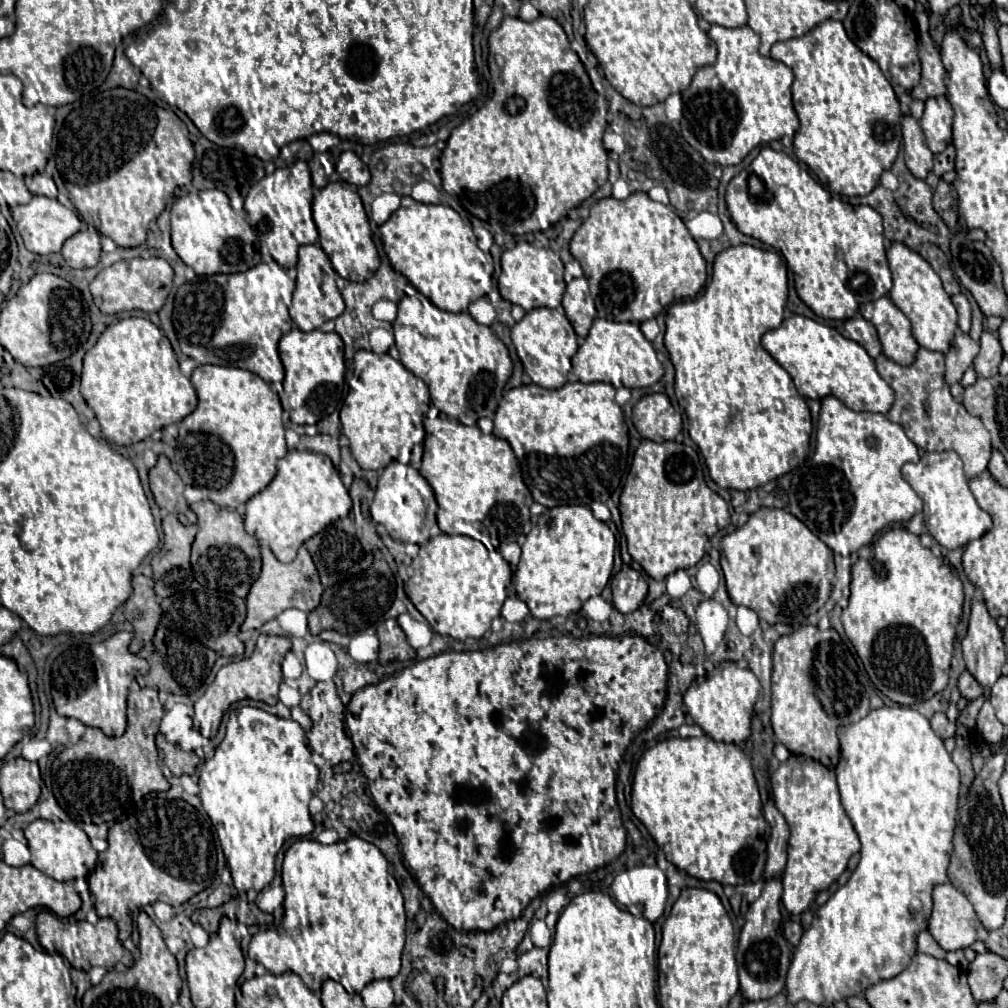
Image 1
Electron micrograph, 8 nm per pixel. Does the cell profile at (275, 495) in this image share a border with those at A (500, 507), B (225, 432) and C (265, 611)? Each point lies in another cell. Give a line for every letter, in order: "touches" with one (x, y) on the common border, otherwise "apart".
A: apart
B: touches (271, 479)
C: touches (276, 556)

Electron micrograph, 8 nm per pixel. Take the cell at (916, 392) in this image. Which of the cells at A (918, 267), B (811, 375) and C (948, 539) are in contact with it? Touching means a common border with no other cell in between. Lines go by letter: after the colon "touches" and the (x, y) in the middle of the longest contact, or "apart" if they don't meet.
A: touches (932, 350)
B: touches (887, 384)
C: touches (957, 456)

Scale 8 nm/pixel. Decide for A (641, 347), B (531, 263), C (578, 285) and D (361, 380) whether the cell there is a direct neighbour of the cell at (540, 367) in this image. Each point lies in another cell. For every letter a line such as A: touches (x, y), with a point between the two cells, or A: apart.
A: touches (573, 355)
B: touches (541, 306)
C: touches (571, 325)
D: apart

